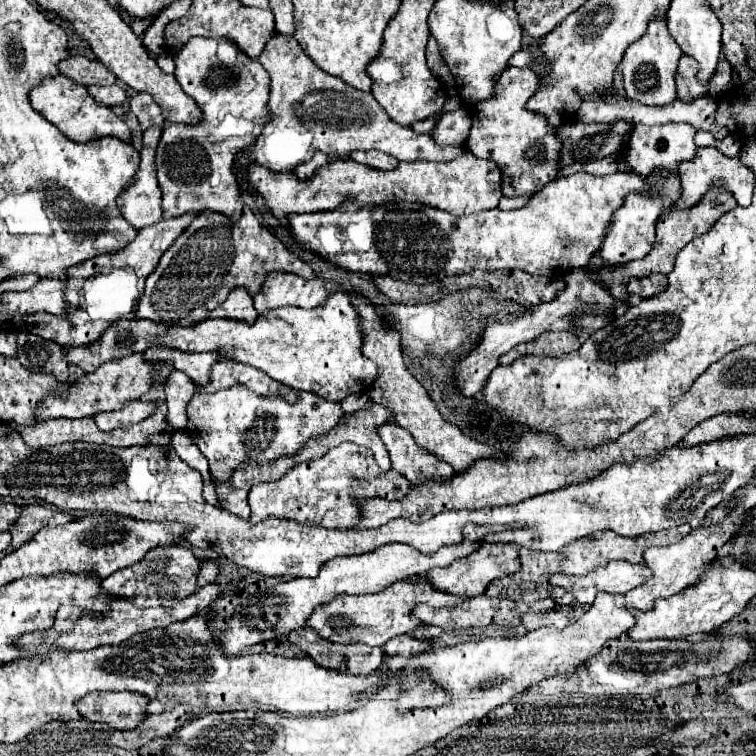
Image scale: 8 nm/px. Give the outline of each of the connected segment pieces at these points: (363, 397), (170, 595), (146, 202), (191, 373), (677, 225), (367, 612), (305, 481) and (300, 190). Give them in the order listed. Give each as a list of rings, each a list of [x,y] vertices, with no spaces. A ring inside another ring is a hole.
[[[351,394],[341,402],[341,408],[345,414],[349,414],[349,412],[357,412],[357,410],[365,408],[369,402],[371,402],[371,398],[367,394]]]
[[[173,546],[173,548],[153,548],[145,560],[137,562],[133,568],[123,568],[121,572],[115,572],[113,576],[103,580],[103,590],[109,594],[117,594],[123,598],[129,598],[135,606],[147,608],[147,606],[165,606],[165,600],[181,600],[181,596],[187,596],[189,592],[197,590],[197,576],[199,576],[199,558],[185,546]]]
[[[151,126],[143,132],[143,150],[141,150],[141,166],[135,176],[135,182],[123,192],[117,200],[121,214],[133,228],[143,228],[149,224],[157,224],[161,214],[161,188],[155,176],[155,150],[159,144],[163,128]]]
[[[147,348],[143,352],[145,360],[149,362],[167,362],[171,364],[175,370],[185,372],[193,384],[197,388],[205,388],[209,384],[209,372],[211,366],[217,364],[221,360],[219,352],[205,352],[205,354],[197,354],[197,352],[181,352],[181,350],[171,350],[171,348]]]
[[[711,186],[707,190],[707,194],[701,196],[701,200],[695,206],[685,208],[685,210],[675,210],[675,212],[671,210],[671,212],[665,212],[665,216],[661,216],[661,220],[657,222],[657,238],[655,238],[653,250],[645,258],[629,262],[629,264],[623,264],[623,266],[617,266],[617,268],[605,268],[605,270],[599,272],[599,280],[611,290],[615,300],[625,300],[625,296],[629,296],[625,292],[625,280],[629,280],[629,276],[649,276],[649,272],[669,274],[673,270],[677,252],[685,244],[689,244],[693,238],[705,234],[713,226],[713,222],[717,222],[717,218],[721,218],[731,208],[735,208],[735,204],[737,202],[735,202],[735,198],[733,198],[733,194],[729,190],[725,190],[721,186]]]
[[[423,578],[401,580],[377,594],[335,596],[331,602],[315,608],[315,612],[307,620],[307,626],[315,628],[321,638],[331,640],[331,642],[341,642],[341,644],[361,642],[361,644],[369,644],[369,646],[383,646],[393,636],[401,636],[421,624],[417,618],[411,616],[411,610],[419,602],[425,602],[431,608],[443,608],[443,606],[457,606],[457,604],[461,604],[461,600],[463,598],[455,598],[455,596],[435,590]]]
[[[343,442],[337,448],[331,448],[319,460],[309,464],[299,464],[291,468],[285,478],[277,482],[261,482],[249,490],[251,522],[263,520],[265,516],[293,518],[307,524],[323,524],[325,528],[347,528],[355,526],[361,516],[359,500],[367,498],[403,498],[411,490],[411,482],[399,472],[381,472],[369,448]]]
[[[463,152],[451,162],[399,162],[395,170],[383,172],[369,166],[361,166],[355,160],[333,160],[313,180],[297,180],[293,172],[269,172],[257,164],[247,168],[247,186],[265,200],[265,206],[275,218],[285,218],[293,212],[319,212],[333,210],[341,204],[345,196],[357,196],[359,204],[383,204],[383,202],[419,202],[433,206],[455,216],[475,214],[483,210],[497,208],[501,194],[501,172],[497,164],[473,156],[473,152]]]

